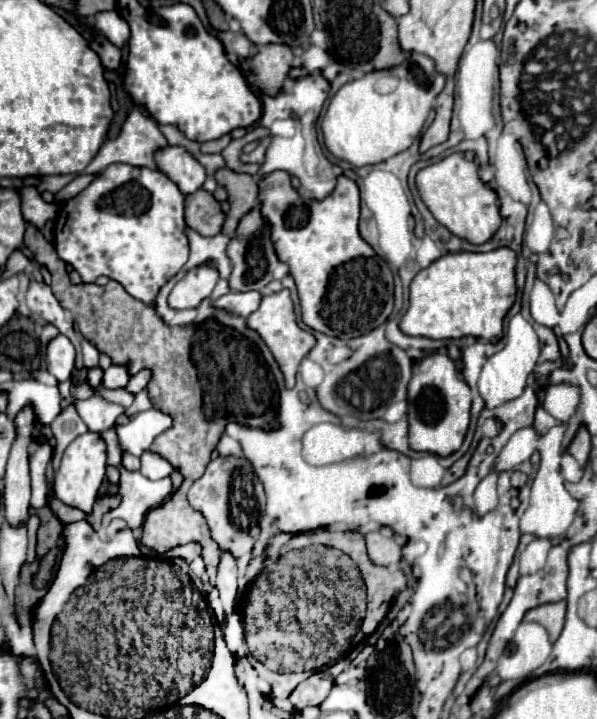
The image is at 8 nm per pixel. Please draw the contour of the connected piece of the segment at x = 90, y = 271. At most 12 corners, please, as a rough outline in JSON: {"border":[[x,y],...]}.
{"border":[[102,170],[54,222],[58,258],[152,306],[190,250],[158,170]]}

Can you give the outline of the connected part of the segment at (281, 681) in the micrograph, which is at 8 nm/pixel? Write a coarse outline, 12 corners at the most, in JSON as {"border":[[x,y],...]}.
{"border":[[262,664],[258,670],[272,686],[272,694],[288,698],[290,692],[310,676],[276,674]]}

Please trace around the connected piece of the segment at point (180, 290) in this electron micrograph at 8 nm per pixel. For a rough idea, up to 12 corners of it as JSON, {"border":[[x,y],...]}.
{"border":[[212,266],[190,270],[170,292],[174,310],[196,308],[216,286]]}

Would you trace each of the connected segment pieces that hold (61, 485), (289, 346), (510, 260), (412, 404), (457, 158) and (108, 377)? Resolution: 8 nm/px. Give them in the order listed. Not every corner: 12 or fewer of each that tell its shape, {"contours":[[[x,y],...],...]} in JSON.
{"contours":[[[100,434],[78,436],[62,456],[52,494],[92,514],[106,476]],[[290,292],[264,296],[246,318],[294,388],[316,340],[296,324]],[[444,254],[414,276],[408,336],[498,342],[516,254]],[[446,354],[408,384],[410,448],[450,456],[470,424],[470,388]],[[462,154],[422,168],[416,186],[454,236],[500,228],[496,192]],[[124,366],[104,370],[104,388],[126,388],[128,370]]]}

